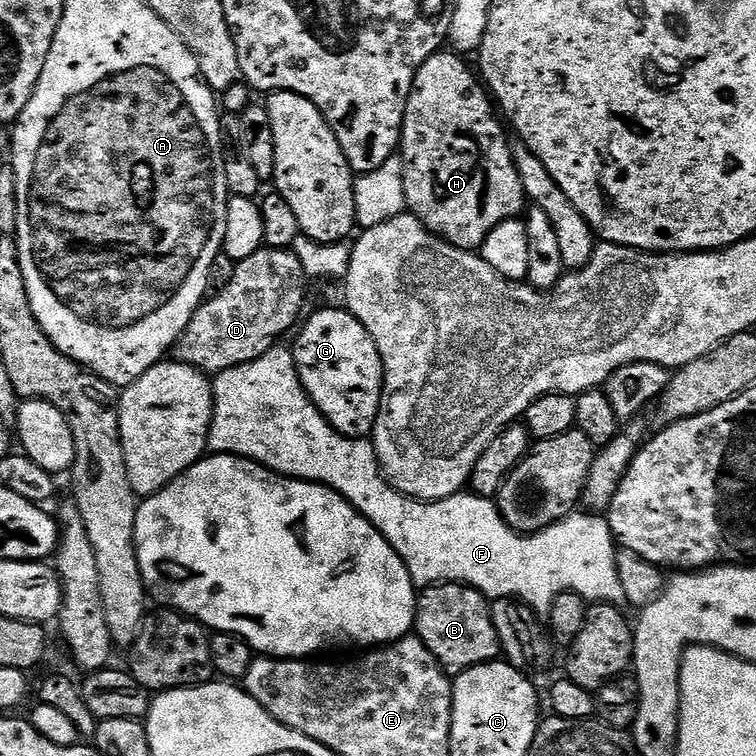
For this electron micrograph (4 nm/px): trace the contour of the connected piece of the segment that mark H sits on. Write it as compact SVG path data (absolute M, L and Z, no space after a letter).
M441 50L422 62L406 106L399 151L404 162L407 211L447 244L479 250L494 226L517 219L525 211L526 197L522 178L518 178L514 166L509 133L477 73L473 69L472 73L459 59L463 60L455 51Z

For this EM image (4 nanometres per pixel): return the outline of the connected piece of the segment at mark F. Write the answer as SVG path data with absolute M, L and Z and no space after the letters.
M274 347L262 354L262 358L254 358L254 362L215 373L212 380L212 425L208 431L208 448L216 454L255 460L263 468L269 468L280 476L324 484L342 494L342 498L349 500L379 530L382 538L394 546L417 589L430 588L433 584L468 584L486 597L523 600L537 610L549 608L559 592L577 592L589 602L617 606L625 603L622 582L618 582L618 545L603 515L573 514L541 532L521 534L502 518L495 499L486 496L457 494L431 502L403 496L384 477L371 439L343 436L329 426L326 418L304 392L296 369L296 359L287 347Z

